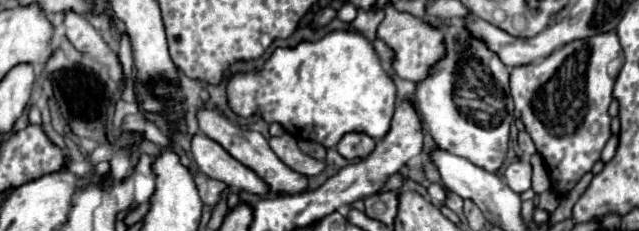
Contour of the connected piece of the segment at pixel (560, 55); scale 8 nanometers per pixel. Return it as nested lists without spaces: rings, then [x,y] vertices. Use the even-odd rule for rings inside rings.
[[[611,31],[583,41],[571,41],[555,49],[549,57],[511,71],[515,111],[519,111],[527,133],[549,169],[553,189],[559,195],[569,193],[575,183],[591,171],[611,137],[609,103],[621,65],[623,49],[617,33]]]

